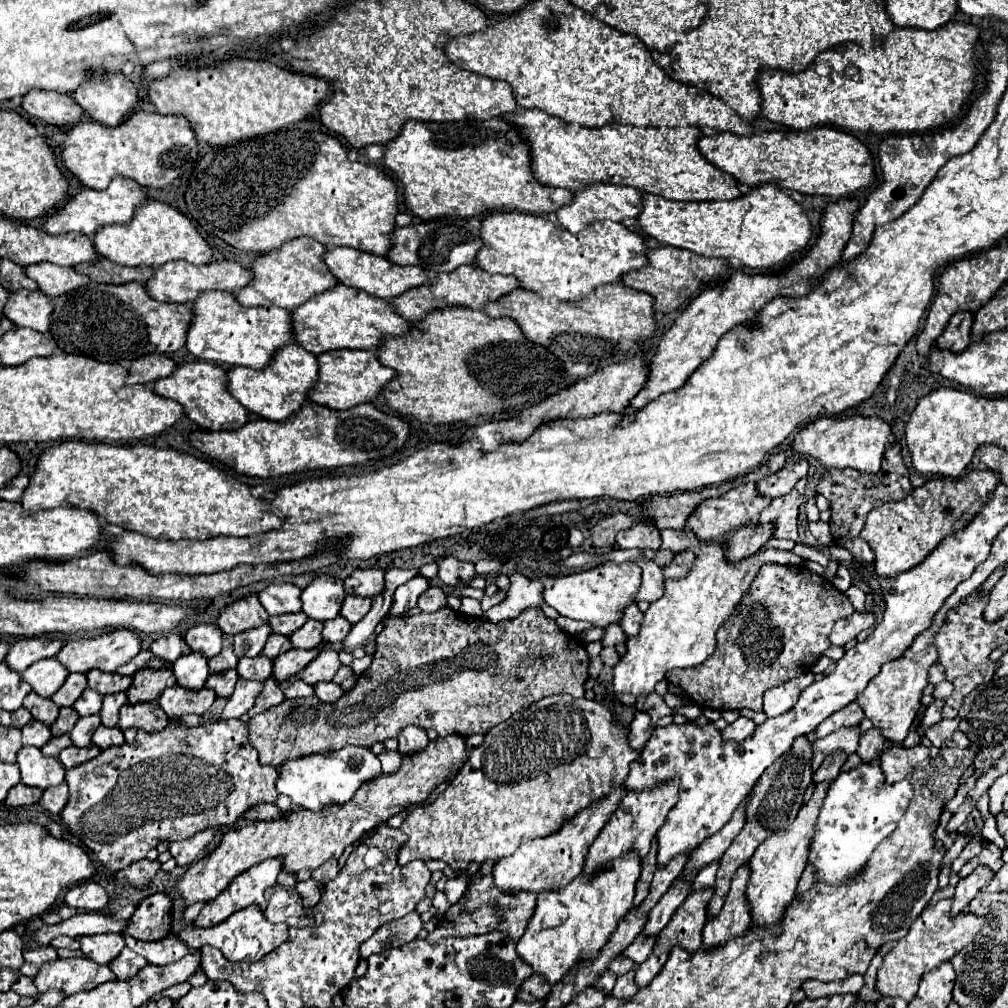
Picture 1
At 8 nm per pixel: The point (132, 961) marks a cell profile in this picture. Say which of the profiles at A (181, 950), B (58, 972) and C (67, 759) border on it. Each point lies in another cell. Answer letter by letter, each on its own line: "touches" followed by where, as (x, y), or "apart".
A: touches (138, 953)
B: touches (112, 971)
C: apart

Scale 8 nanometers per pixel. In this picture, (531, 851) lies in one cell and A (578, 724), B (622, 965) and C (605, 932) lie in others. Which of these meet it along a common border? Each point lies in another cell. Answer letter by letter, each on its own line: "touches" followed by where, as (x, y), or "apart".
A: touches (561, 828)
B: apart
C: touches (562, 887)

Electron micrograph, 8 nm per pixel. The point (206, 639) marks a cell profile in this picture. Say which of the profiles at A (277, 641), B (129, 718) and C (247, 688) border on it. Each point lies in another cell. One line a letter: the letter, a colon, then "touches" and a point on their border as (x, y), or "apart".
A: apart
B: apart
C: apart

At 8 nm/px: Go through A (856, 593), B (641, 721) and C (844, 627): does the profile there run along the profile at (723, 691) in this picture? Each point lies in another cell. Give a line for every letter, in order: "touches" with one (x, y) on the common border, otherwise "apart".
A: touches (849, 601)
B: apart
C: touches (835, 623)

